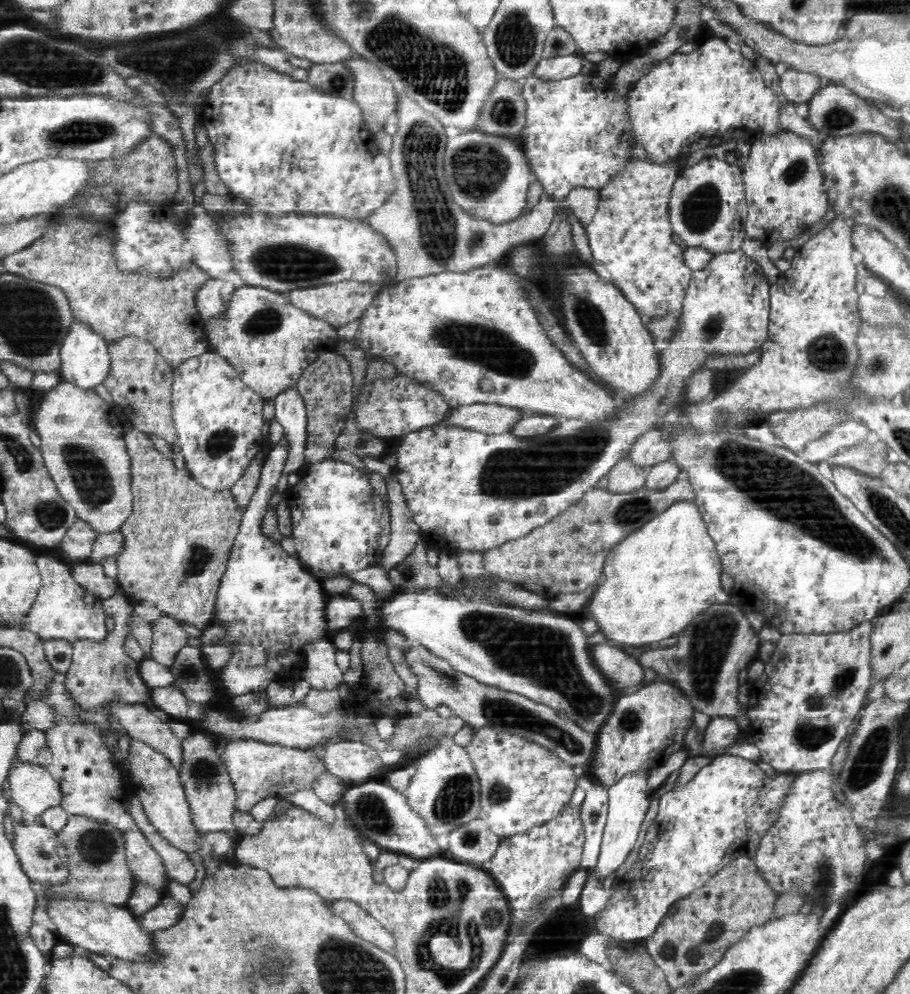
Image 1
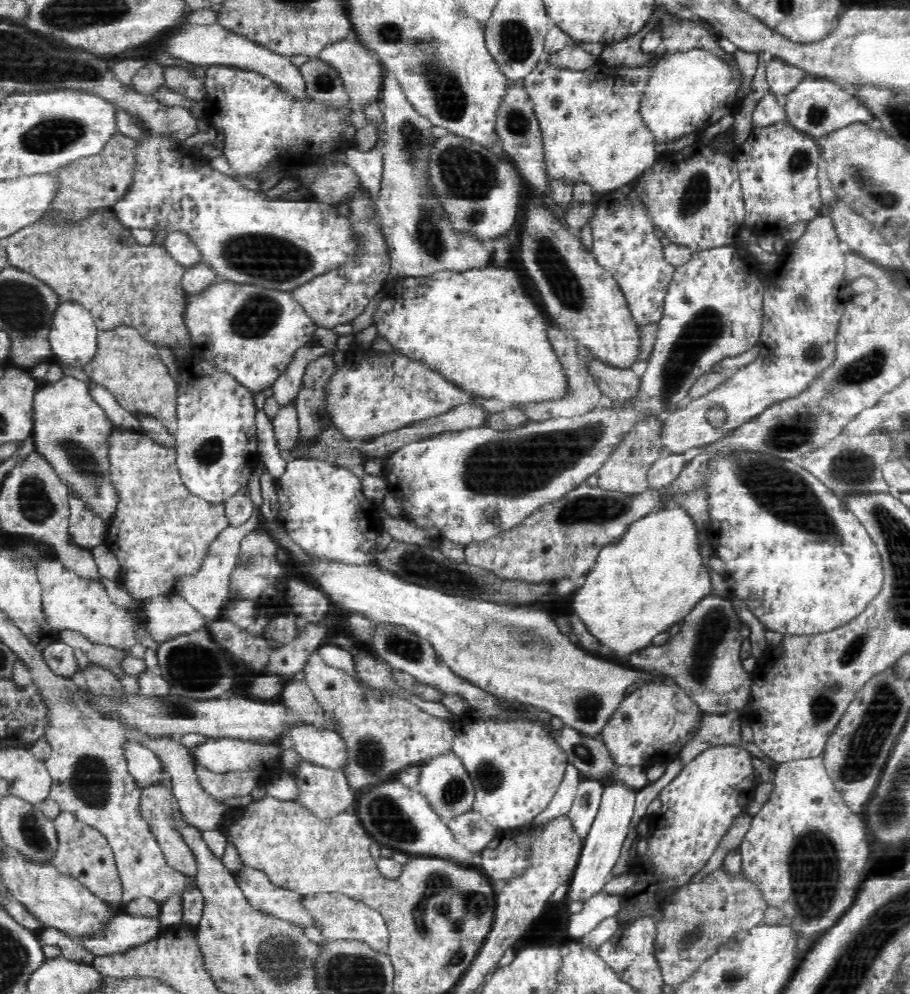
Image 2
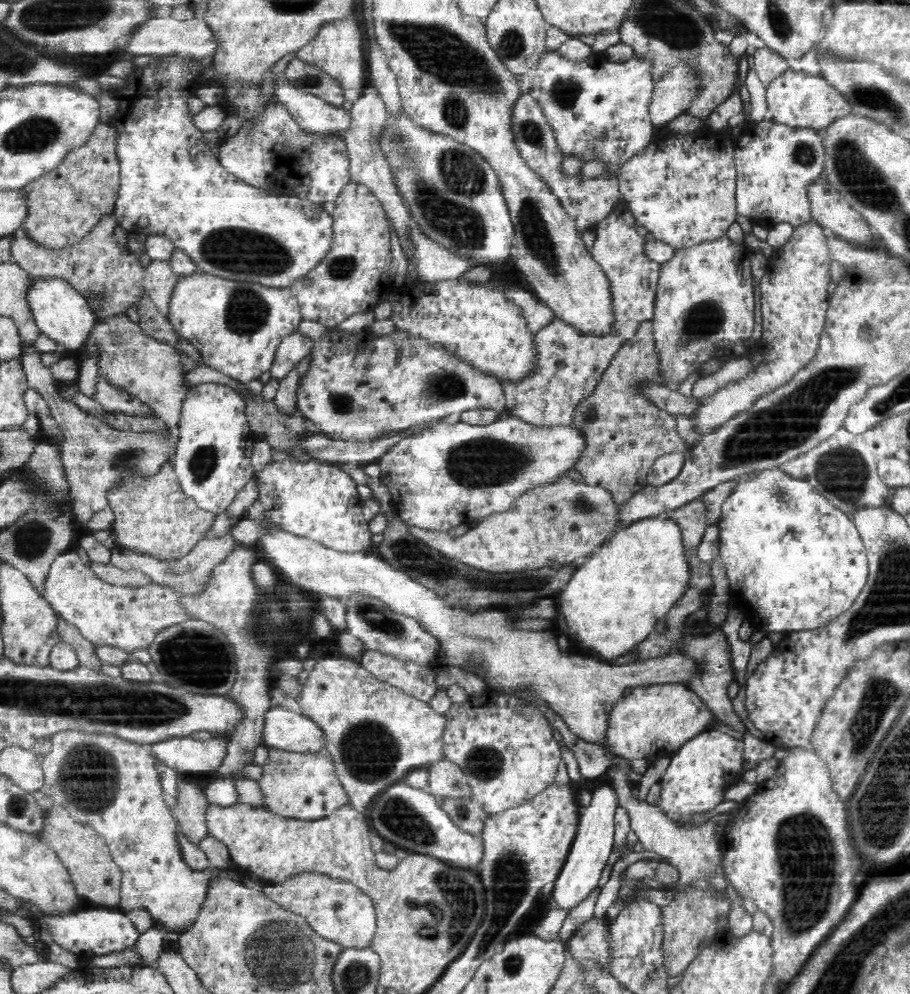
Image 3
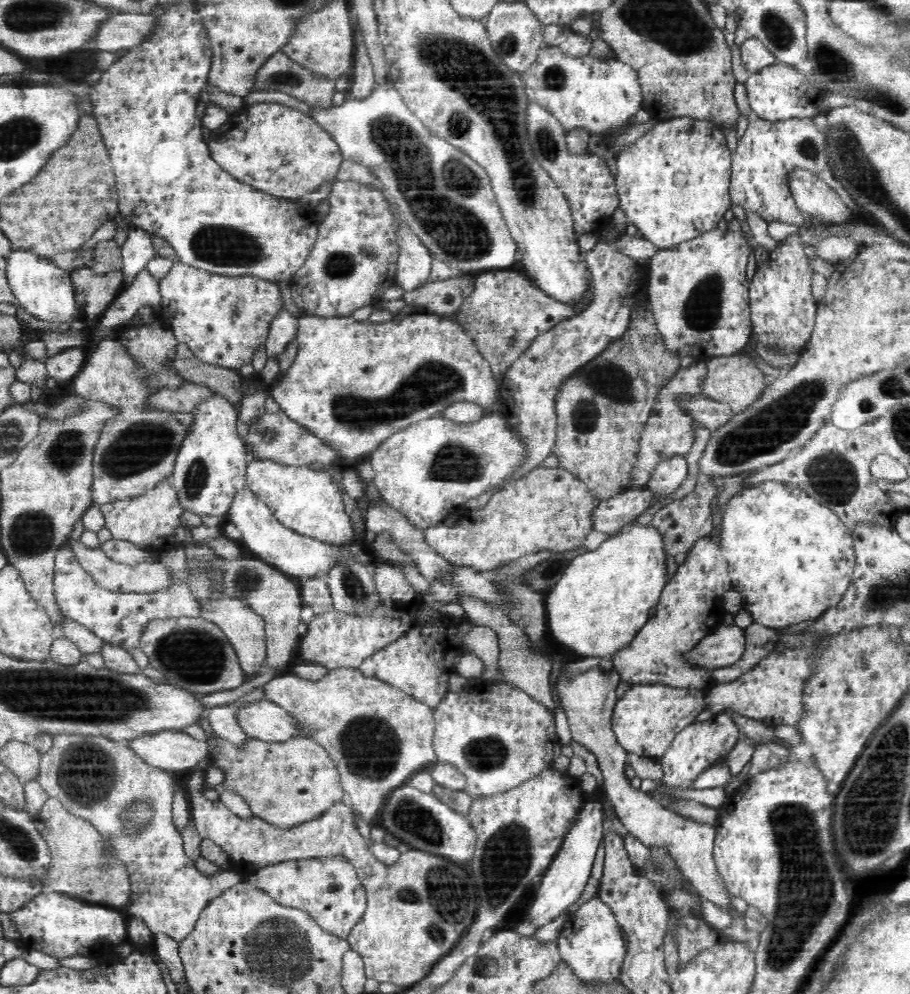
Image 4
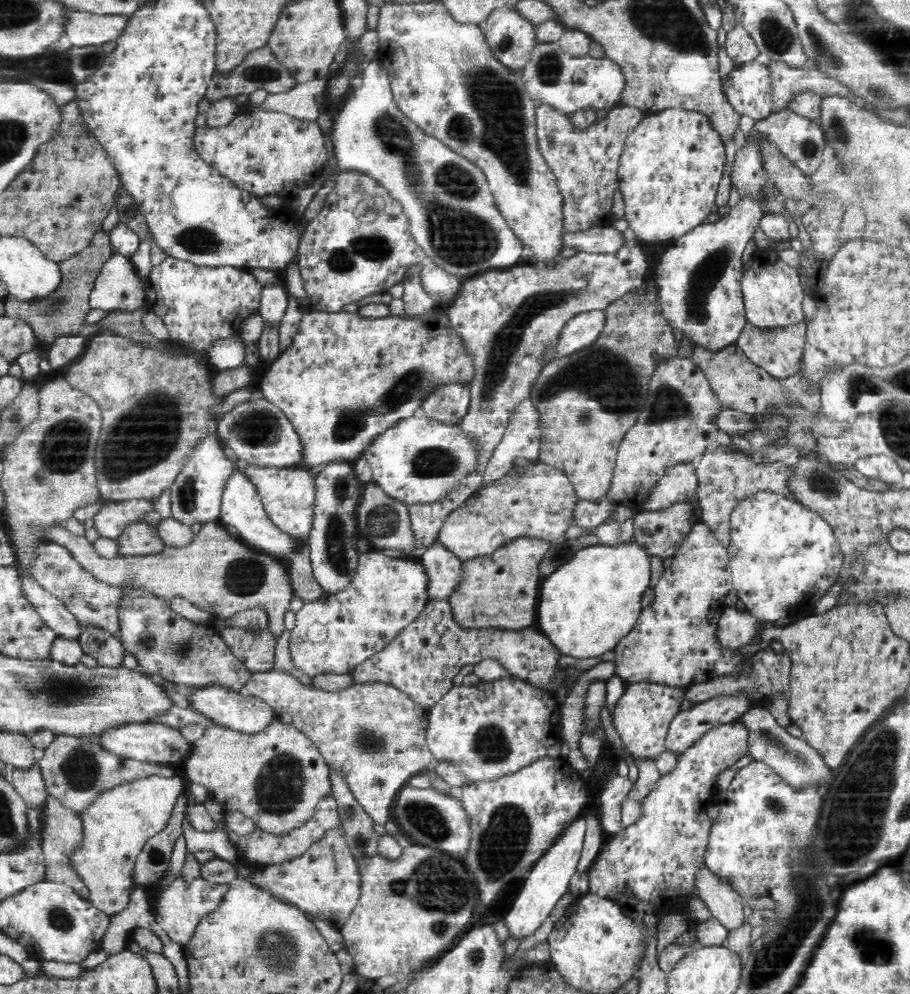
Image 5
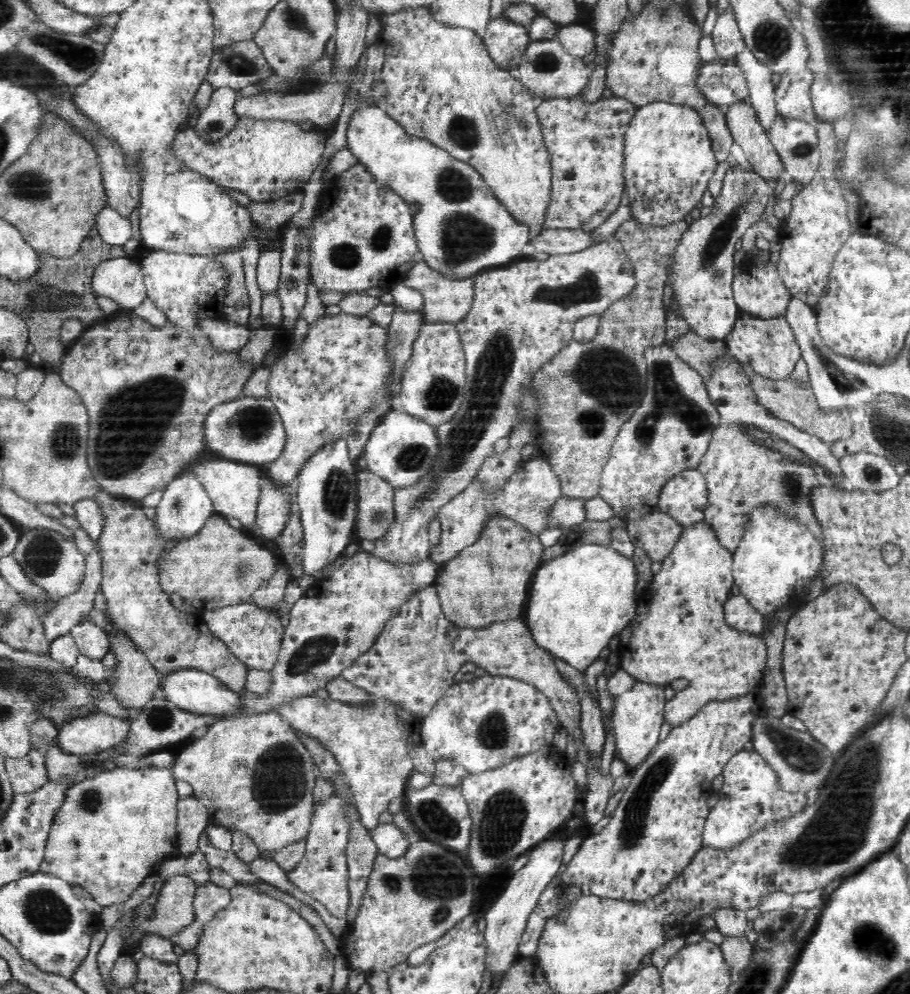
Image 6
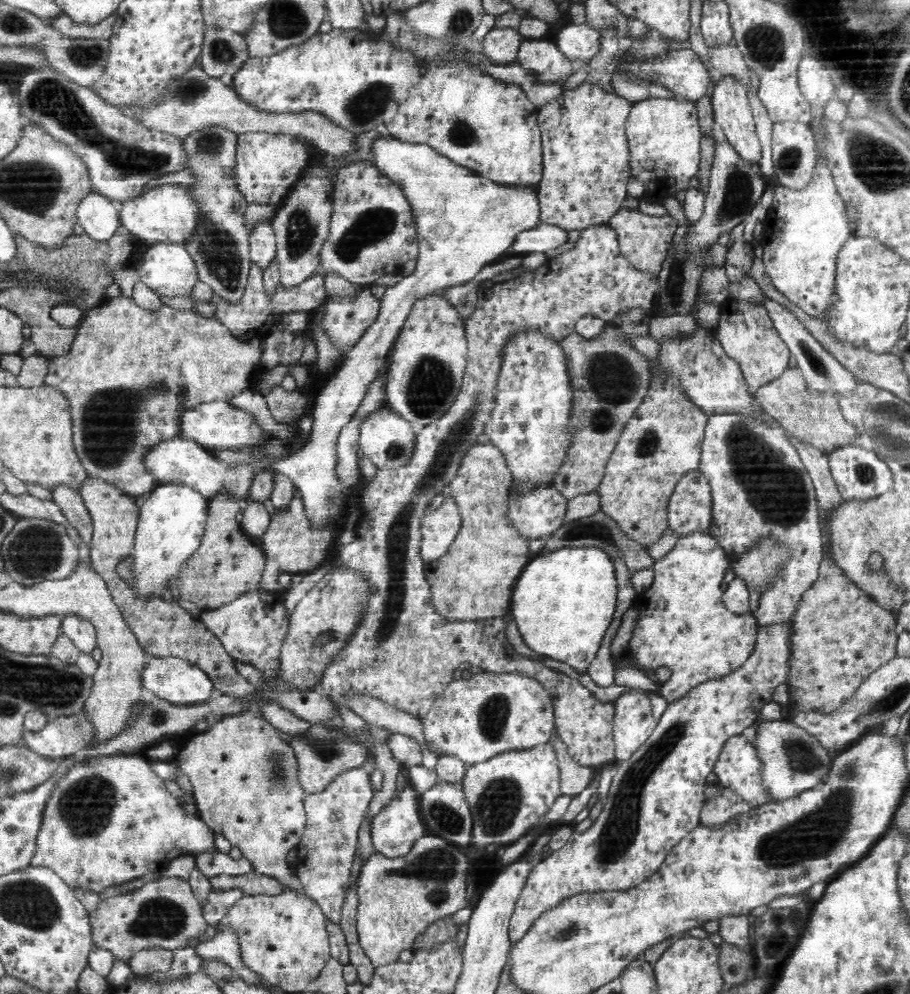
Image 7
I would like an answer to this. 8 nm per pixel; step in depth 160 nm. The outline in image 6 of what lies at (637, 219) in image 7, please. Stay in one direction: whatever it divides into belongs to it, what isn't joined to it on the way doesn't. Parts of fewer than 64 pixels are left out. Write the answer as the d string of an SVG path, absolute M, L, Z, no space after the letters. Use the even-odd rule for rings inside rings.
M626 222L615 238L620 239L635 266L636 286L601 314L596 336L590 342L572 341L540 372L530 386L534 403L535 440L538 458L552 465L561 478L564 497L593 499L599 496L601 474L611 446L625 422L645 395L645 352L666 345L666 266L690 222L668 228L643 228Z

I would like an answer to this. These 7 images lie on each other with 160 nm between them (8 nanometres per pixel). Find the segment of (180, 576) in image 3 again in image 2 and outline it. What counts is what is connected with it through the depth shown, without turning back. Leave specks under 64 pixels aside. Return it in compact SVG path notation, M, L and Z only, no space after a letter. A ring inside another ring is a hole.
M255 506L252 516L244 522L244 524L236 524L230 526L217 538L216 542L210 547L211 553L205 562L204 570L194 578L186 578L182 580L182 595L188 599L188 603L208 622L217 620L221 616L224 608L230 603L230 574L233 567L238 562L240 555L241 542L245 536L258 528L264 522L261 508Z

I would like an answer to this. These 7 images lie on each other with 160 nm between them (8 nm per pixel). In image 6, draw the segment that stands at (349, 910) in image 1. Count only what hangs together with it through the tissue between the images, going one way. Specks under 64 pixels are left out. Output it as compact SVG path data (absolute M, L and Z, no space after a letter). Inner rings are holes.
M328 797L316 803L309 833L307 848L302 860L294 868L284 870L286 880L298 887L298 890L326 906L336 918L344 918L349 913L351 894L349 889L349 868L347 863L348 825L342 815L338 797Z

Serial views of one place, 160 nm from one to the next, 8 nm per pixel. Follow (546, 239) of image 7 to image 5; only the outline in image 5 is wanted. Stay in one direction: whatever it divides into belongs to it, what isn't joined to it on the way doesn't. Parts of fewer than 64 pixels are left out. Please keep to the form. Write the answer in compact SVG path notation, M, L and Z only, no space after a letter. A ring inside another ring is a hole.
M615 227L592 228L576 234L566 233L565 246L590 254L612 254L627 245L626 238Z

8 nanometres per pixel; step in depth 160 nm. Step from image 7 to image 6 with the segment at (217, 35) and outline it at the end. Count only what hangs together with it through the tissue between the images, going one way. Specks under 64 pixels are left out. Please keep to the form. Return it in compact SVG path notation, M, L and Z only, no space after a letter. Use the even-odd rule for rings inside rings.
M252 40L214 53L207 74L208 84L216 90L240 90L252 85L263 85L276 77L273 66L263 50Z

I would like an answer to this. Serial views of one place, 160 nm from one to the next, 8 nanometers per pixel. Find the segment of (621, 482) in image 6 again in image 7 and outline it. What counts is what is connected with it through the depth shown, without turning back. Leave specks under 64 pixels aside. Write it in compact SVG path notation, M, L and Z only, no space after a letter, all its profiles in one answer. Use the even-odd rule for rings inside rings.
M642 335L630 337L629 342L650 361L651 370L655 372L642 404L621 432L596 491L601 496L601 511L616 522L628 538L646 546L656 542L668 527L669 500L678 480L699 468L709 415L685 394L680 379L661 367L656 339Z

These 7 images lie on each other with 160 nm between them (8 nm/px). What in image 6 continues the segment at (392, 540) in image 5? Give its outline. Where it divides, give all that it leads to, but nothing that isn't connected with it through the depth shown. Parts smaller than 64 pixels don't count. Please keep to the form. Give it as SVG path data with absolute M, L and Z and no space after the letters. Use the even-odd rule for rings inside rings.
M368 468L358 471L358 518L356 536L360 536L365 546L373 545L384 538L396 522L395 490L394 487L370 472Z

